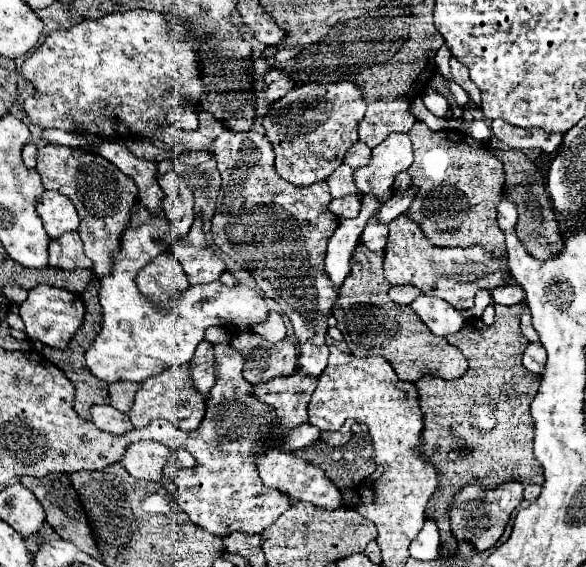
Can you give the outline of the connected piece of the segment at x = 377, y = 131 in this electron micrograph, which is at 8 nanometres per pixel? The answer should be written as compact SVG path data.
M376 100L368 104L364 118L358 124L358 136L370 148L376 148L390 132L408 132L416 118L410 114L406 100Z

